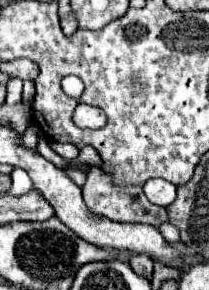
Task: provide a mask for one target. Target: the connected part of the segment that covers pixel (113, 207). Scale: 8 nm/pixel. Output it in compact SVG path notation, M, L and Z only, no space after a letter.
M92 167L88 171L88 179L82 187L82 195L86 199L86 205L98 213L98 215L104 215L112 221L130 221L130 223L148 223L148 225L154 225L154 227L160 227L162 223L168 223L168 213L164 207L160 205L154 205L148 201L148 197L144 195L142 187L140 185L116 185L114 183L114 177L106 171L102 171L100 167Z

